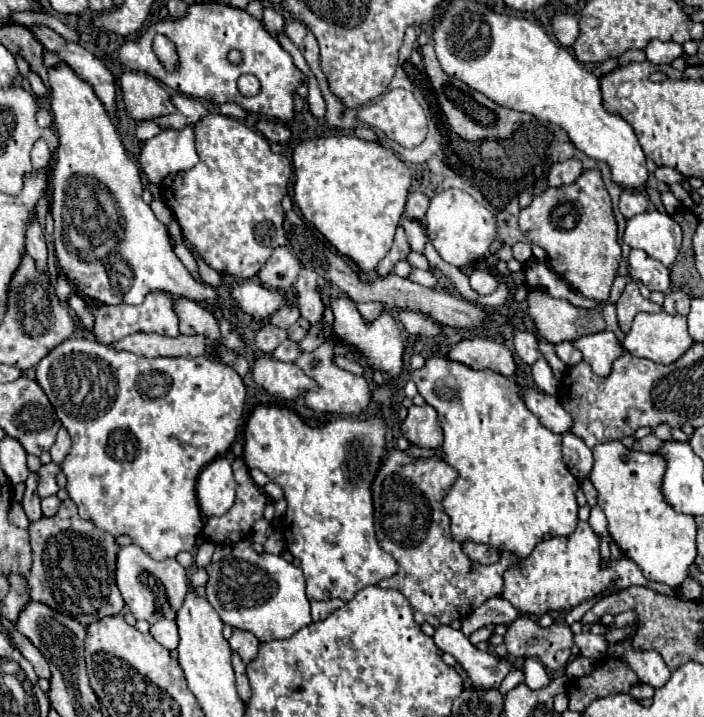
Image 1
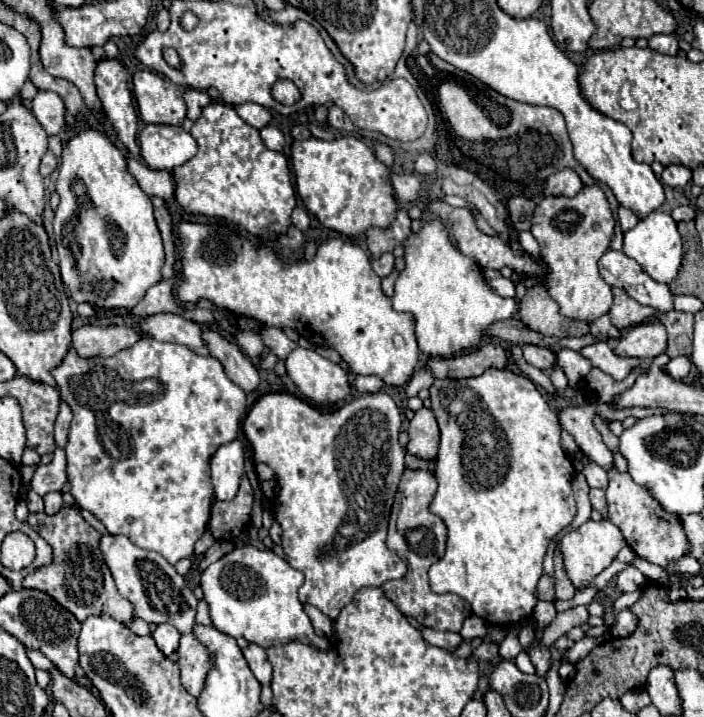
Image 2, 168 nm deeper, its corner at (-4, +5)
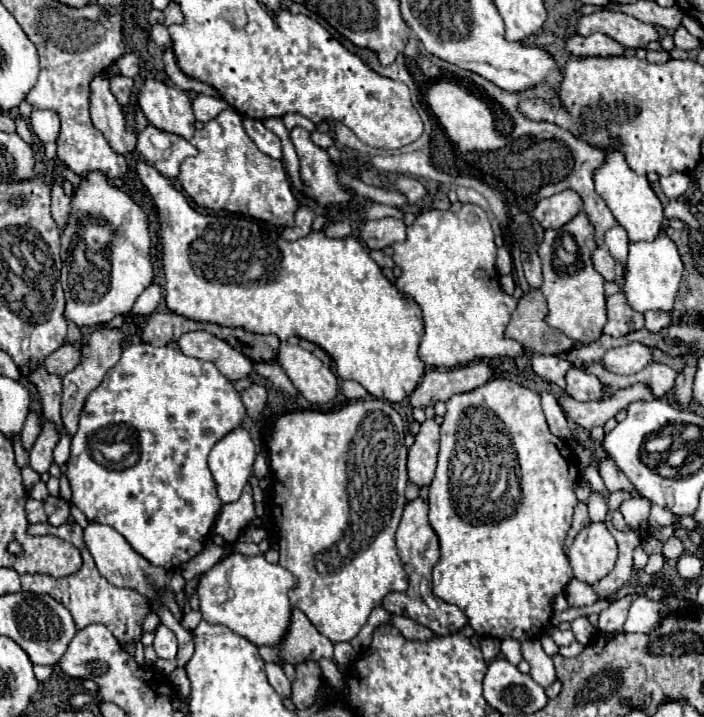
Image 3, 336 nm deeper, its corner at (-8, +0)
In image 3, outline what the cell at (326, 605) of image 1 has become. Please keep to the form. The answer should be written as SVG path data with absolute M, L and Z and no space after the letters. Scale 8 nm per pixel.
M292 608L290 616L290 626L286 636L278 644L278 658L280 662L288 662L292 666L300 662L314 660L318 662L320 658L332 658L334 644L330 640L324 640L316 628L312 628L312 622L300 612L298 608Z

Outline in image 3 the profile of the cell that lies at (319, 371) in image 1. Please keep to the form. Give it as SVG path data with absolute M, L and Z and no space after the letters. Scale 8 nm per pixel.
M280 342L280 348L278 348L278 364L288 374L288 378L296 386L296 390L308 402L312 402L312 404L326 404L326 402L330 402L338 394L338 380L336 380L334 372L330 368L324 368L324 364L312 352L304 350L300 346L292 346L288 342Z

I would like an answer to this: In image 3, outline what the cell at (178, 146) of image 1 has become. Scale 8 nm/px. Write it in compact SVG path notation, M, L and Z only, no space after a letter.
M146 126L138 136L136 152L162 176L176 178L180 174L180 164L188 156L196 156L198 150L182 136L158 130L156 126Z

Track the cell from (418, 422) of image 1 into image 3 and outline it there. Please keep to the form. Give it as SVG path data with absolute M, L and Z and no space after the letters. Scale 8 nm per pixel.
M426 420L416 436L414 446L408 450L408 480L416 486L430 486L436 470L440 442L440 426L434 420Z

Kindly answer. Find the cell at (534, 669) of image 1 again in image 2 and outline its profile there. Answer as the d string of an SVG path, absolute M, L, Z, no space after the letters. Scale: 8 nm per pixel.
M522 651L516 659L514 659L514 663L516 663L516 667L520 669L520 671L524 671L524 673L536 673L536 669L534 669L534 663L532 663L532 659L530 659L530 655L526 653L526 651Z

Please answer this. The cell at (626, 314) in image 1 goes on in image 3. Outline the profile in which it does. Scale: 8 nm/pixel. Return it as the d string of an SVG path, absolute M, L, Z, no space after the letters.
M614 294L606 298L606 310L608 310L608 322L604 326L604 334L608 336L626 336L630 332L636 332L644 326L644 316L638 312L632 312L628 304L624 304L624 294Z

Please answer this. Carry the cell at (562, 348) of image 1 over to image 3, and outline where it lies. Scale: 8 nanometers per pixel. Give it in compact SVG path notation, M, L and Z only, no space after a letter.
M580 368L568 370L566 382L568 382L566 394L570 394L574 400L588 402L588 400L602 400L602 396L604 396L604 386L602 386L602 382L600 382L596 376L586 374L586 372L580 370Z

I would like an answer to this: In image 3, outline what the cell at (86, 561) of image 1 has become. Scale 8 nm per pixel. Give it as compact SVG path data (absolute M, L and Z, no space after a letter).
M66 522L58 528L54 528L50 524L30 524L28 534L32 534L32 536L52 534L52 536L58 536L58 538L66 540L66 542L74 544L80 550L84 562L82 562L82 568L72 576L64 576L64 578L48 576L48 580L22 580L22 590L36 592L36 594L48 594L54 600L58 600L72 614L76 628L86 628L90 624L104 624L120 644L130 644L130 642L134 642L142 636L142 622L144 622L144 618L150 610L148 598L142 596L136 590L130 590L130 588L120 590L118 586L112 586L98 572L98 568L92 560L92 554L86 550L86 544L84 544L84 538L82 538L82 528L78 524L68 524Z

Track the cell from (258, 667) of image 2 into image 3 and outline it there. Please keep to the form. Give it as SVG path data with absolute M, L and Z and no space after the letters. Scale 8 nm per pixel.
M268 662L266 664L266 672L268 672L268 680L272 684L272 688L282 696L282 698L290 698L292 692L292 682L286 678L282 668L276 668L276 664Z

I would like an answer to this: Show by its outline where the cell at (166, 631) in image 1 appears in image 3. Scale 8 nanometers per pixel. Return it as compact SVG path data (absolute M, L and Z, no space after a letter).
M160 624L154 632L154 650L158 654L158 658L166 658L166 660L174 660L176 658L176 636L170 628L166 628L164 624Z

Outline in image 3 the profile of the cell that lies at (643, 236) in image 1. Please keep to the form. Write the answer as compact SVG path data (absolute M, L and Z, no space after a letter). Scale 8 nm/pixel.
M660 232L660 236L654 242L630 244L630 256L626 262L626 282L622 292L626 296L628 306L640 314L646 314L648 310L670 312L678 292L680 276L682 276L682 260L678 248L664 232Z

